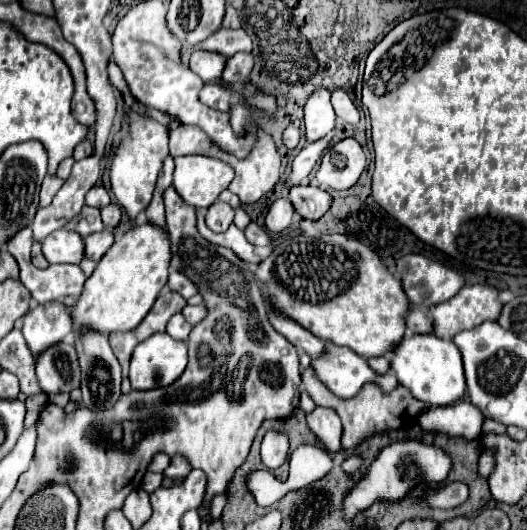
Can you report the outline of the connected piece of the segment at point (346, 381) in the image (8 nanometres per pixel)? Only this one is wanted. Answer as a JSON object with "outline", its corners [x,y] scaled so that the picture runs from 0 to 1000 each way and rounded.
{"outline":[[[622,642],[619,672],[607,672],[607,679],[592,679],[588,691],[596,698],[596,709],[645,751],[668,751],[694,721],[713,721],[729,740],[740,740],[755,728],[748,706],[710,706],[694,675],[676,672],[676,664],[668,664],[664,657],[638,653]]]}

